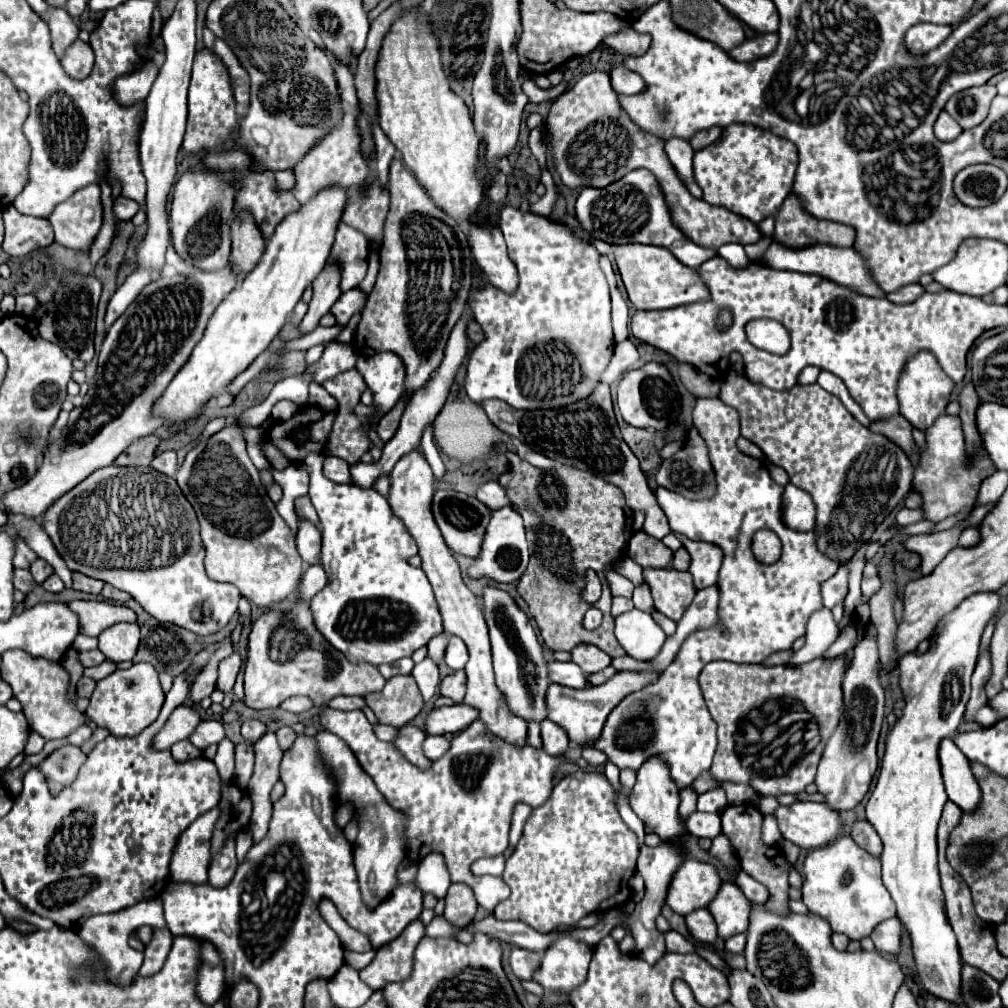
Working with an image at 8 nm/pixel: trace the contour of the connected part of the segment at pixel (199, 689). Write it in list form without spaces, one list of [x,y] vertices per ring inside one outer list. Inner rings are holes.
[[[229,638],[223,640],[221,648],[213,654],[213,658],[199,670],[197,678],[193,680],[193,686],[191,686],[191,702],[193,704],[199,704],[203,698],[207,698],[213,690],[215,690],[215,680],[217,680],[217,664],[221,660],[221,656],[229,656],[231,654],[231,642]]]

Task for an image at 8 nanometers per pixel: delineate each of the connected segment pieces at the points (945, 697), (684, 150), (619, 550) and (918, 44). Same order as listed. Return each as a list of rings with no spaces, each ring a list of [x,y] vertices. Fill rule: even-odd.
[[[979,592],[963,600],[955,612],[943,618],[943,622],[937,624],[935,640],[931,642],[931,648],[917,656],[917,654],[903,654],[899,660],[901,668],[901,688],[905,694],[905,710],[903,716],[895,722],[893,730],[887,736],[887,750],[881,760],[881,772],[877,778],[877,784],[867,800],[865,812],[867,822],[877,830],[877,834],[883,840],[883,854],[881,854],[881,866],[883,866],[883,884],[889,890],[893,902],[897,904],[897,916],[907,928],[913,944],[913,956],[917,964],[917,972],[921,976],[923,986],[927,992],[951,1000],[961,1006],[959,1002],[959,980],[961,980],[961,956],[959,946],[953,934],[953,928],[945,916],[945,898],[939,884],[939,872],[937,872],[937,824],[941,818],[941,810],[947,802],[947,794],[943,788],[943,776],[941,776],[941,762],[939,762],[939,744],[943,738],[953,738],[963,712],[967,704],[967,696],[971,690],[971,674],[977,662],[979,652],[979,640],[987,626],[987,622],[997,616],[1001,610],[1003,596],[999,592]]]
[[[669,138],[665,140],[665,152],[671,160],[671,164],[675,166],[677,174],[681,176],[681,180],[685,182],[685,186],[689,188],[689,192],[695,196],[695,198],[701,198],[703,192],[701,188],[693,182],[693,166],[691,166],[691,158],[693,158],[693,148],[687,140],[681,140],[681,138]]]
[[[507,452],[507,458],[509,470],[499,476],[499,482],[507,488],[513,508],[519,510],[525,520],[531,554],[529,566],[517,582],[517,590],[529,606],[529,616],[535,618],[545,646],[571,652],[575,646],[593,644],[611,658],[623,656],[625,650],[613,634],[613,594],[605,578],[605,570],[625,554],[627,540],[633,532],[633,512],[627,508],[623,492],[591,472],[569,466],[539,470],[513,452]],[[589,568],[597,572],[603,584],[603,594],[595,604],[583,600],[587,584],[585,572]],[[589,608],[599,608],[603,612],[603,622],[599,630],[593,632],[583,626],[583,616]]]
[[[917,24],[909,28],[905,36],[907,50],[911,54],[927,54],[943,44],[951,34],[951,26],[937,26],[937,24]]]

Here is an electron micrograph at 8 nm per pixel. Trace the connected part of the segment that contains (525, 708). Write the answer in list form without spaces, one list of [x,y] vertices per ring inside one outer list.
[[[485,586],[479,598],[483,608],[487,626],[489,626],[489,640],[491,640],[491,654],[493,654],[493,668],[497,686],[505,694],[505,700],[511,712],[525,720],[541,722],[547,718],[545,710],[545,690],[549,686],[549,660],[545,656],[545,648],[539,642],[539,636],[529,620],[529,616],[519,608],[515,598],[507,590],[499,590],[495,586]]]

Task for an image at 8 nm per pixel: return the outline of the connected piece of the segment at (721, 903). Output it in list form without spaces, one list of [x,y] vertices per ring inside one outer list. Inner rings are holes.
[[[725,882],[719,888],[719,894],[715,896],[715,900],[711,902],[709,912],[717,920],[719,938],[727,940],[727,938],[747,930],[749,914],[751,914],[751,902],[737,888],[737,884]]]

